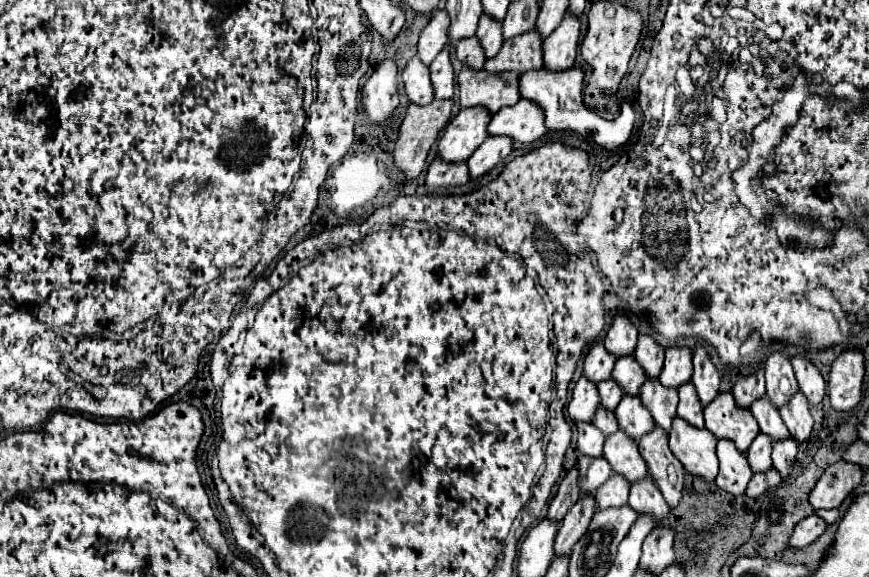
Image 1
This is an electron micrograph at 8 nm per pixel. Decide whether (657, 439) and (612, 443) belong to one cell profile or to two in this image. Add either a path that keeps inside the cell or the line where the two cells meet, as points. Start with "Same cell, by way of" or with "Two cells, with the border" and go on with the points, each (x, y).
Two cells, with the border (638, 441), (638, 449), (641, 451), (642, 457), (645, 459), (648, 468), (648, 475)

